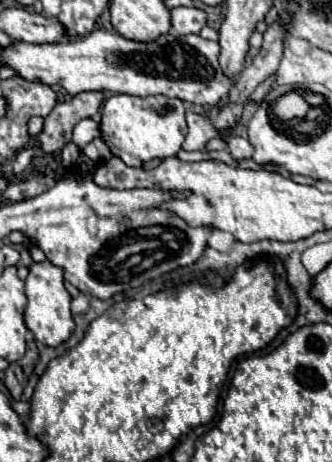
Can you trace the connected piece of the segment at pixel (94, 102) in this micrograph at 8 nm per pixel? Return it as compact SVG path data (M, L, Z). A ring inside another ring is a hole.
M81 92L67 102L59 102L43 120L43 132L39 134L39 148L45 154L59 152L69 140L73 126L85 118L95 116L103 102L101 92Z

